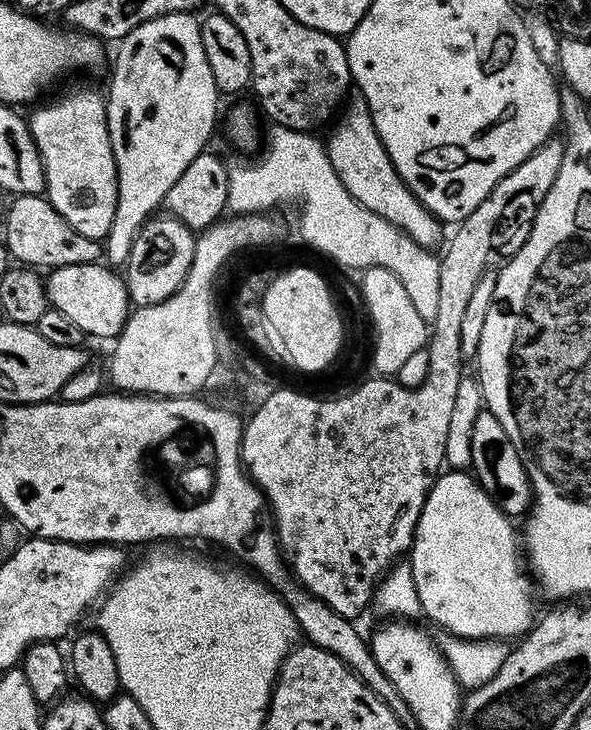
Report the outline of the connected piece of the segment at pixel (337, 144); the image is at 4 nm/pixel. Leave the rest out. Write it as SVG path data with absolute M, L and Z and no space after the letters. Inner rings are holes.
M359 94L349 95L343 112L335 121L337 124L332 137L326 140L328 157L334 170L340 176L342 186L346 186L348 193L362 206L366 206L366 210L374 210L374 214L386 218L396 228L403 228L404 233L410 239L424 248L435 249L437 247L435 244L440 240L441 221L437 220L420 203L419 198L404 185L400 175L396 172L396 167L392 164L392 159L386 154L378 138L364 97Z

